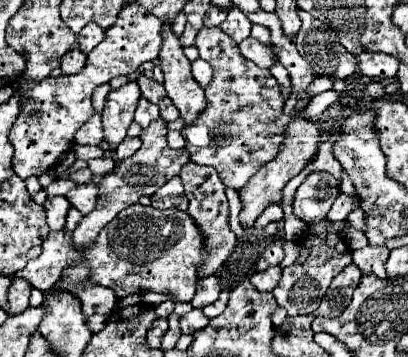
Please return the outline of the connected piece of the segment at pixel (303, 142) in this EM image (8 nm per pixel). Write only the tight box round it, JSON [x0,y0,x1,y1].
[240,116,322,228]

